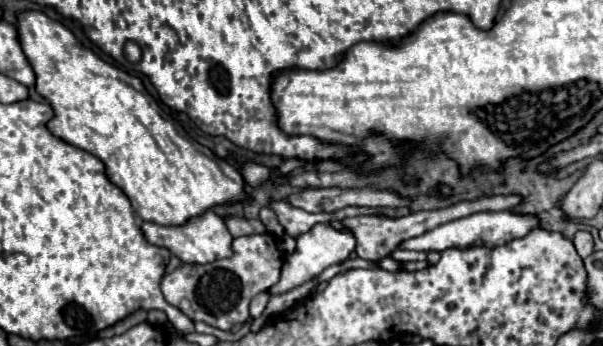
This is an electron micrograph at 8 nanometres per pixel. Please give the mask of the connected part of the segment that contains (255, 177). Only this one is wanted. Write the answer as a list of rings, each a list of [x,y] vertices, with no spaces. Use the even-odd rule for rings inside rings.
[[[245,162],[243,164],[243,176],[245,176],[245,180],[251,186],[255,186],[255,184],[261,184],[261,182],[269,180],[269,168],[267,166],[259,166],[259,164]]]

